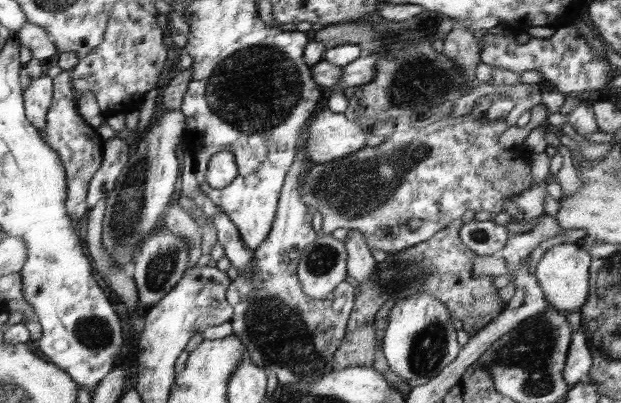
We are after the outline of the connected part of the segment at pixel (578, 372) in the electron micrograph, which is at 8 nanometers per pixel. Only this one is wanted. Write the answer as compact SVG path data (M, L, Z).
M573 330L572 343L568 351L568 361L564 366L564 381L569 387L587 380L592 369L592 349L586 335L581 330Z

